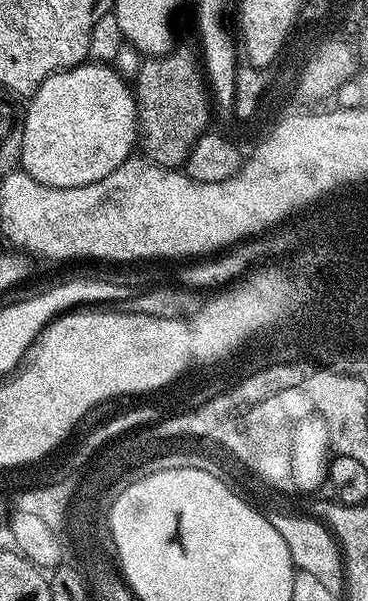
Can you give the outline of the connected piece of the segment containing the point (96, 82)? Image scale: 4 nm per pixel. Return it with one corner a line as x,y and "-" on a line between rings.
83,63
77,65
74,69
64,69
60,73
53,73
47,81
42,82
38,86
38,90
29,98
30,106
25,106
24,120
22,122
22,130
24,131
24,139
22,140
22,163
21,168
32,179
36,179
40,183
44,183
53,189
67,189
68,187
80,187
87,185
93,181
99,181
108,176
112,171
116,171
116,167
120,167
120,163
124,163
132,156
136,149
138,140
138,105
134,101
134,90
125,81
120,74
106,63

